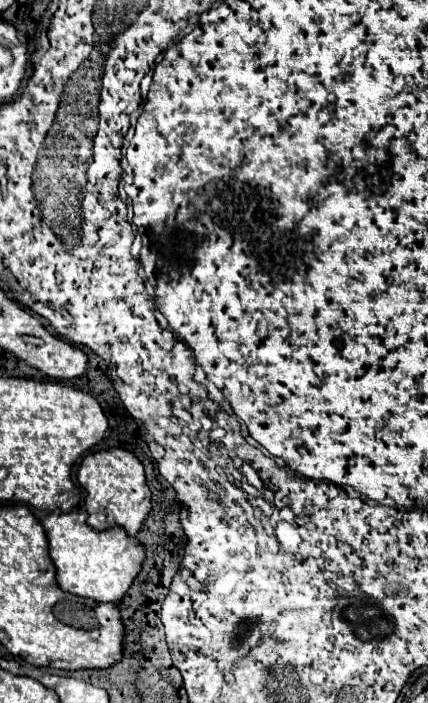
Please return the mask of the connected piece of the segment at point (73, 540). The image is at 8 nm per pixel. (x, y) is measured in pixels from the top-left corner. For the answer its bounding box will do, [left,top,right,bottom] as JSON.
[42,511,144,603]

